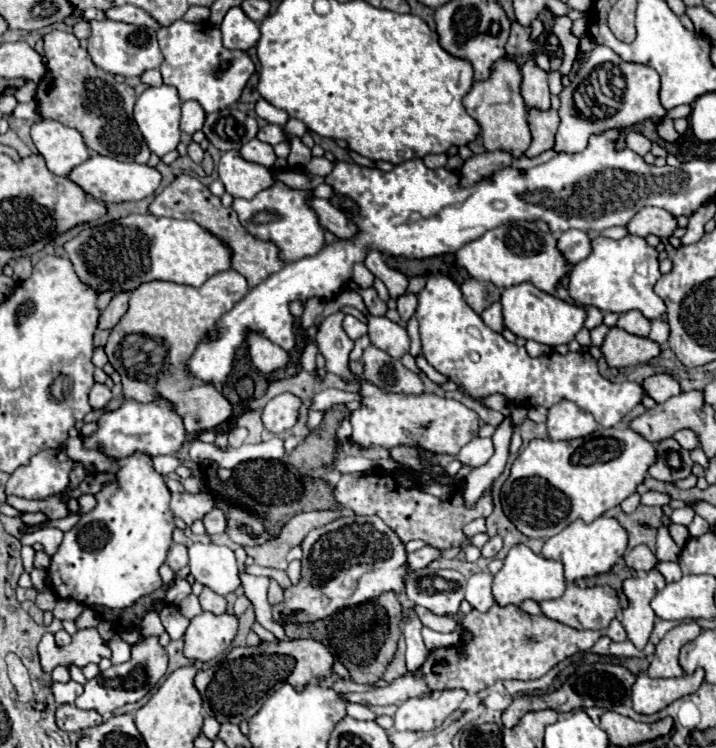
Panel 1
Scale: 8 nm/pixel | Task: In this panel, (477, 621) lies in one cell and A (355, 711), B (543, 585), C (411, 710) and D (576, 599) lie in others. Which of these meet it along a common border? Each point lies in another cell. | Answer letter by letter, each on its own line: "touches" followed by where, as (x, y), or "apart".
A: touches (358, 703)
B: touches (508, 605)
C: touches (413, 697)
D: touches (572, 627)

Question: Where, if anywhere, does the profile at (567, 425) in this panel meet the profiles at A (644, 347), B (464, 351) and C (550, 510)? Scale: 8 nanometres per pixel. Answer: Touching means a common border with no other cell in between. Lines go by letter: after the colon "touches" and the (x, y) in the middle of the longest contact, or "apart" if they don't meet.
A: apart
B: touches (577, 407)
C: touches (573, 438)

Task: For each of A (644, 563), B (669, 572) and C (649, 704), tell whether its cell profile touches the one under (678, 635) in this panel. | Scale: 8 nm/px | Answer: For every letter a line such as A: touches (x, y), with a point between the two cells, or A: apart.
A: apart
B: apart
C: touches (664, 677)

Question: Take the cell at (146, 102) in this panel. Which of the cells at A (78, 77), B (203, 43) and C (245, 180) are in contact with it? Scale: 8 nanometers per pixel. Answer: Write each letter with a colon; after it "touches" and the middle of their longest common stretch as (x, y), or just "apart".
A: touches (139, 128)
B: touches (175, 89)
C: apart

